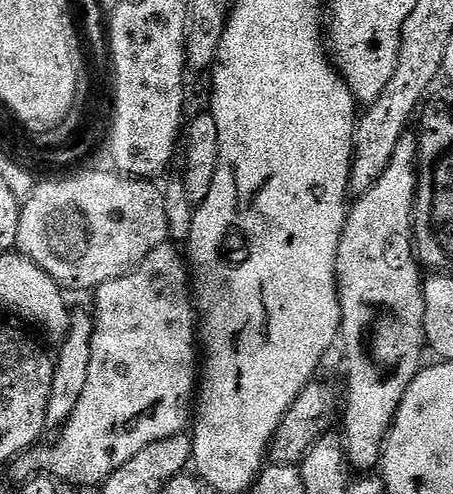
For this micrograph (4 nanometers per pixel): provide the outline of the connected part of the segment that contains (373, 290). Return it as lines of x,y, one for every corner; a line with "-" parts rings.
407,132
400,136
396,152
392,152
392,160
388,168
384,168
384,176
380,176
380,180
376,180
368,192
353,199
346,215
344,232
340,236
340,248
334,265
342,313
340,346
346,349
346,394
344,390
340,437
349,469
358,470
354,472
374,472
379,469
396,412
412,380
416,380
418,373
424,369
422,353
428,350
424,332
424,274
414,248
414,198
418,194
419,181
418,139

